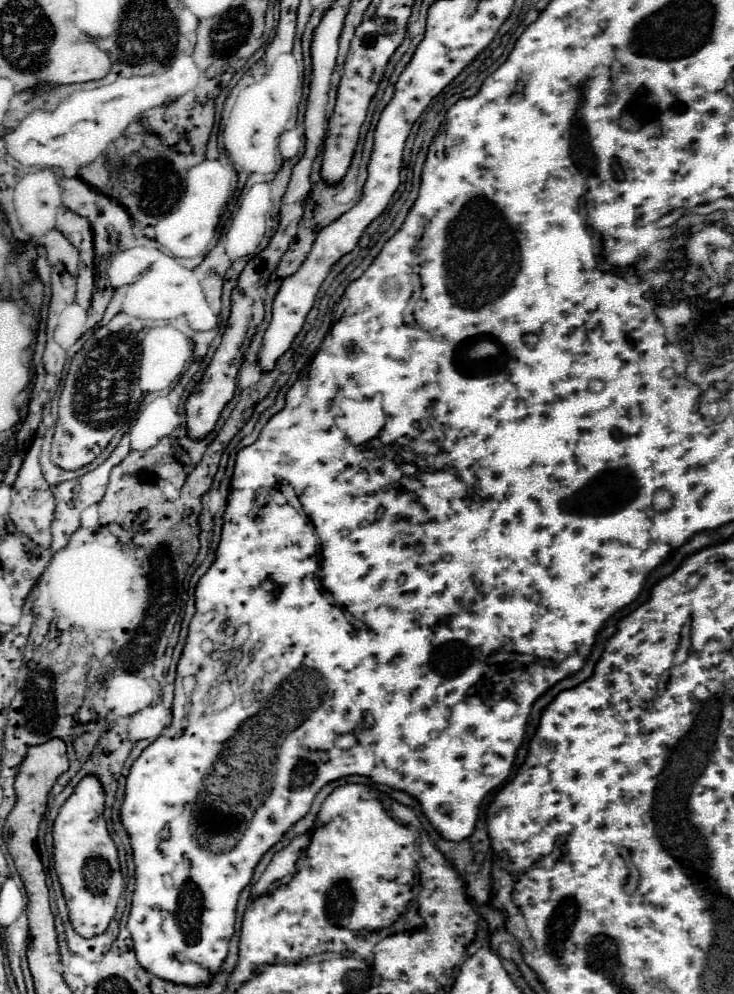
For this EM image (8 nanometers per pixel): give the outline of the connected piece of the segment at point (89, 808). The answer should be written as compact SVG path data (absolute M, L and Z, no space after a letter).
M85 776L73 794L61 806L53 822L55 870L63 886L63 896L69 906L69 916L77 934L91 938L103 934L115 916L119 896L123 892L123 876L115 842L107 832L103 818L105 792L95 776Z

